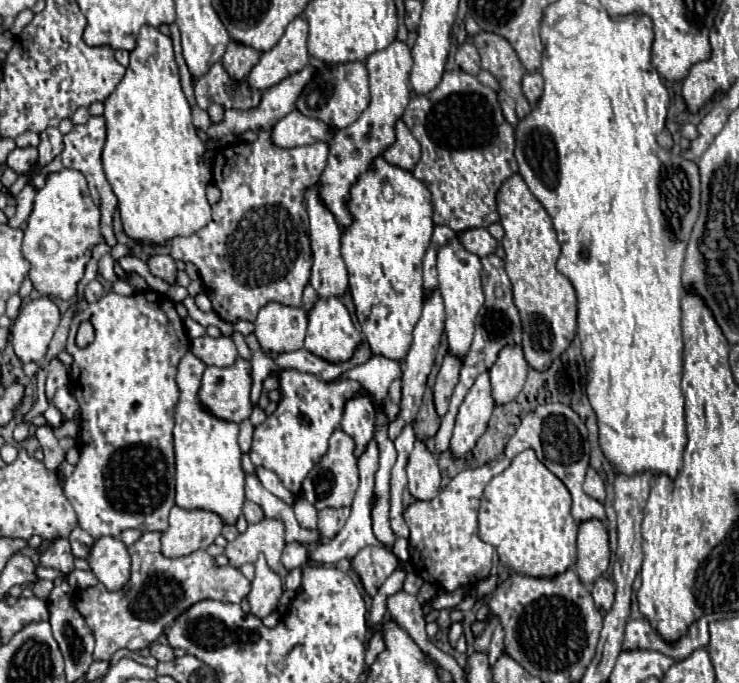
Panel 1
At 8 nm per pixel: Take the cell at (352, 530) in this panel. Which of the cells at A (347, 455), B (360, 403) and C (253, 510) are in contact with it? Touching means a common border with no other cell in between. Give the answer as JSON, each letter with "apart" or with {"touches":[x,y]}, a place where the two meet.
{"A":{"touches":[358,481]},"B":{"touches":[365,446]},"C":"apart"}

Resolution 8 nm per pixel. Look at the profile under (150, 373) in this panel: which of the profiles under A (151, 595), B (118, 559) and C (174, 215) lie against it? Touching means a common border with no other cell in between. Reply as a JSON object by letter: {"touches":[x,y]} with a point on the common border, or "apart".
{"A":{"touches":[152,530]},"B":{"touches":[107,535]},"C":"apart"}

